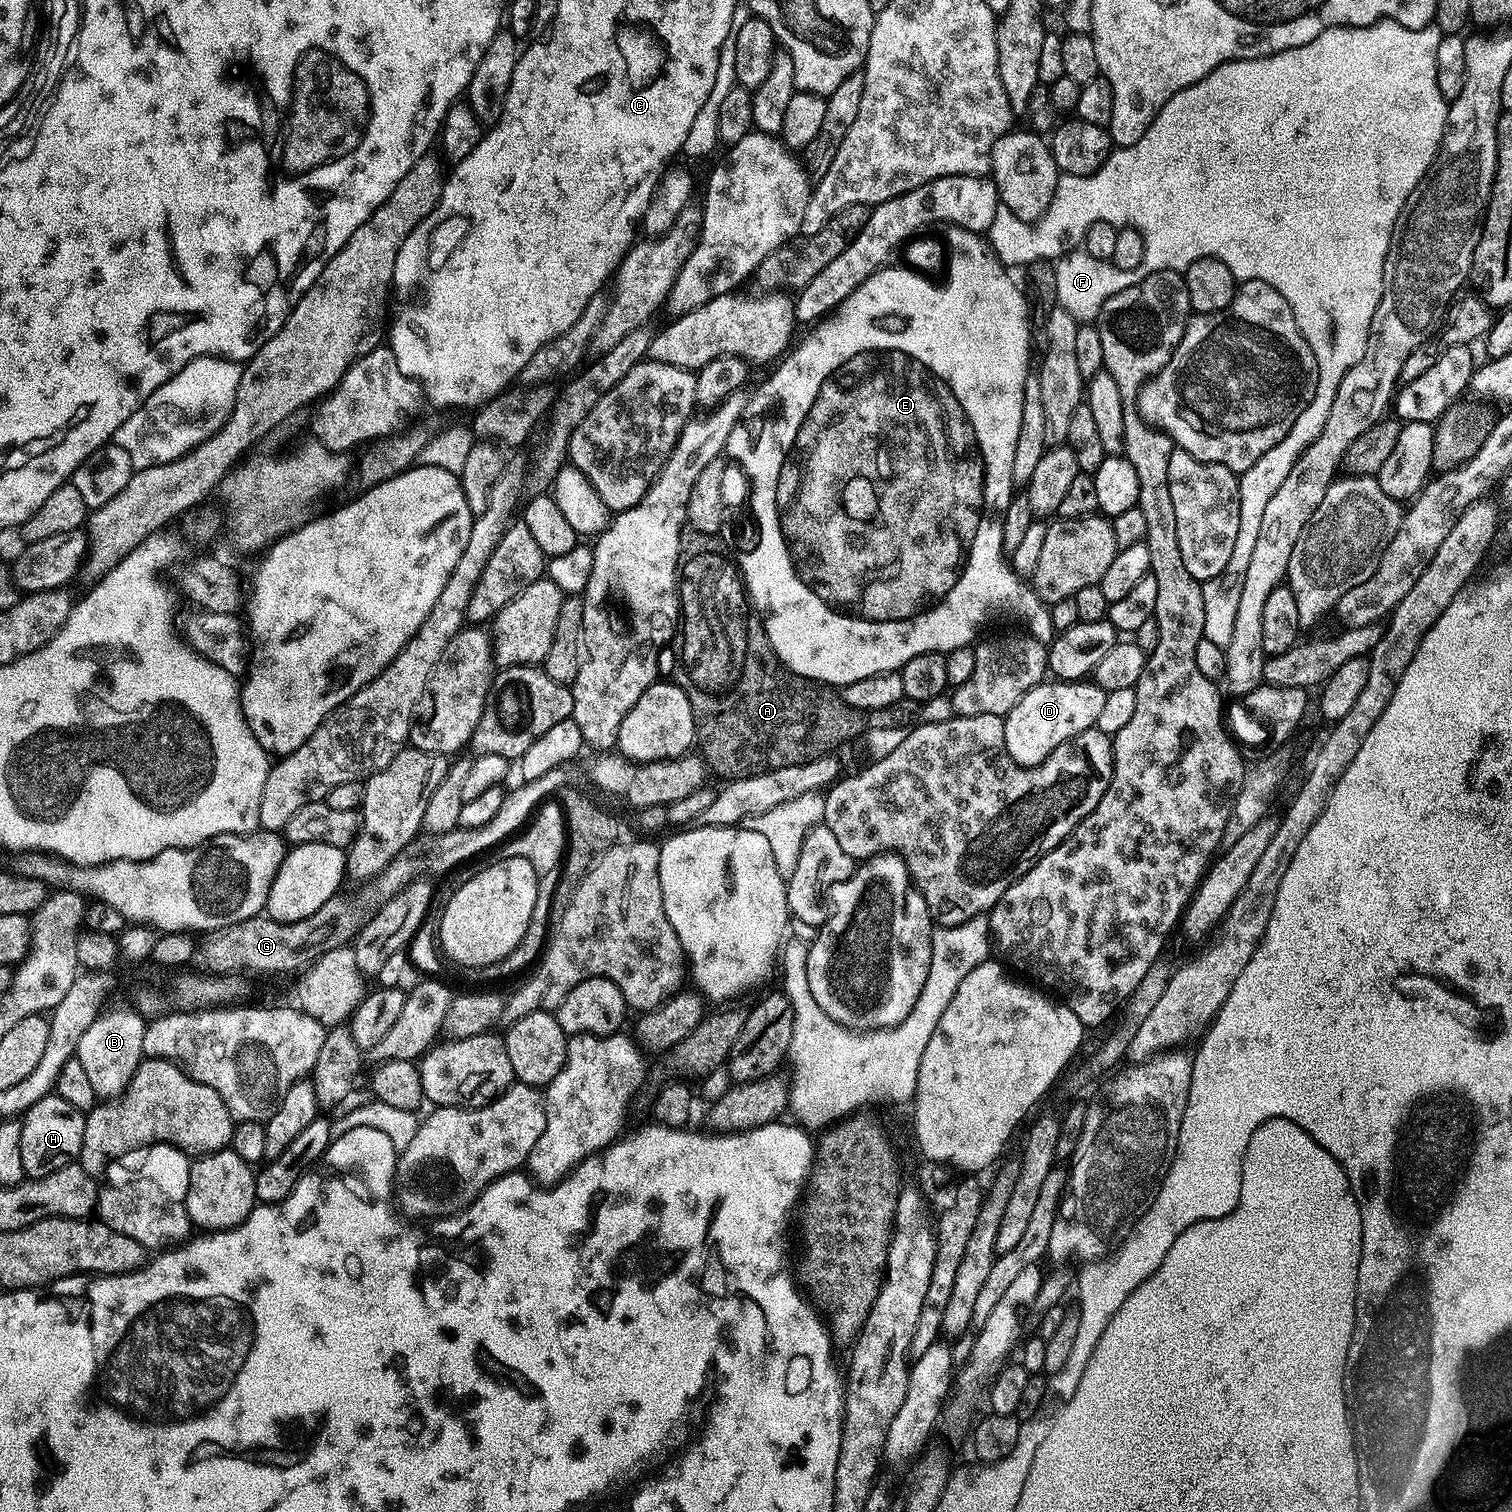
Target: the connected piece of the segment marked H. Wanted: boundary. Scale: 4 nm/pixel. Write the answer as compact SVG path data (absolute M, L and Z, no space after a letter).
M50 1094L34 1106L30 1106L22 1117L22 1166L25 1177L35 1178L54 1174L54 1170L62 1170L62 1166L73 1163L79 1157L84 1133L85 1113L79 1112L66 1098Z

